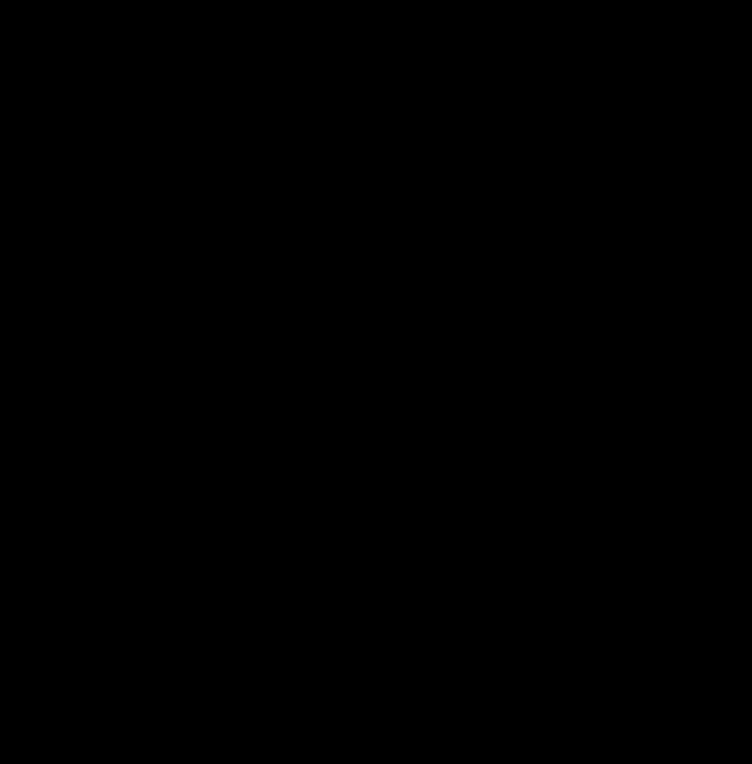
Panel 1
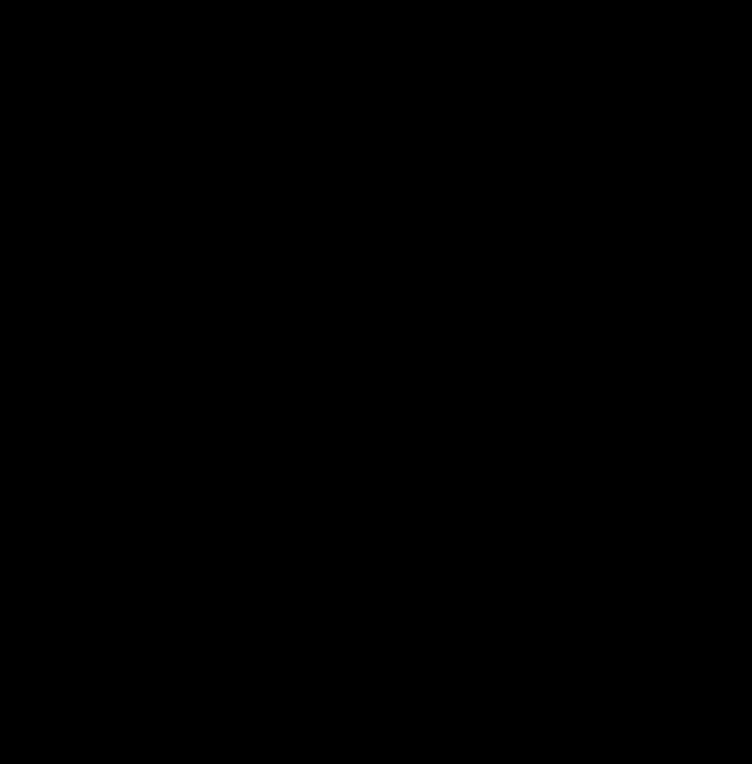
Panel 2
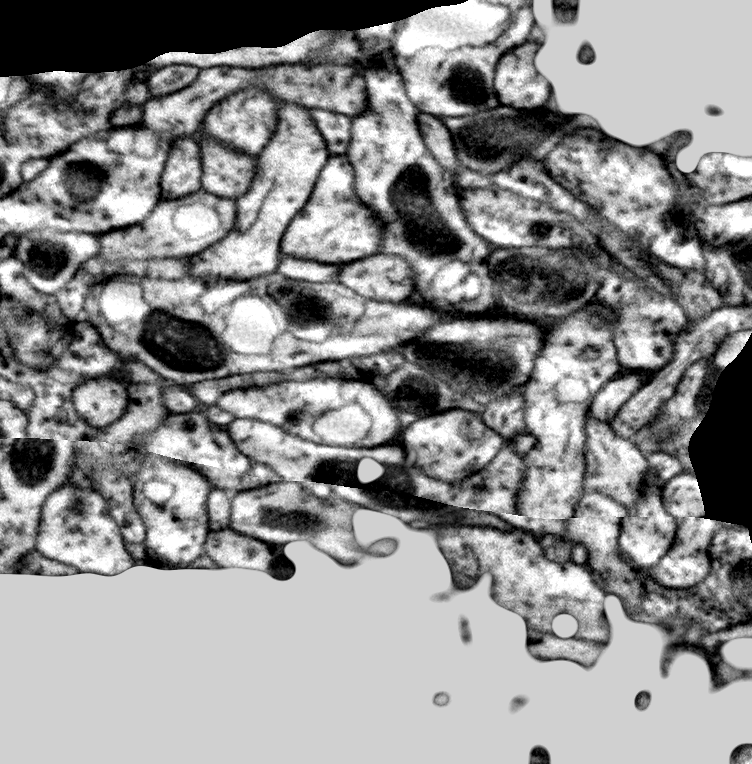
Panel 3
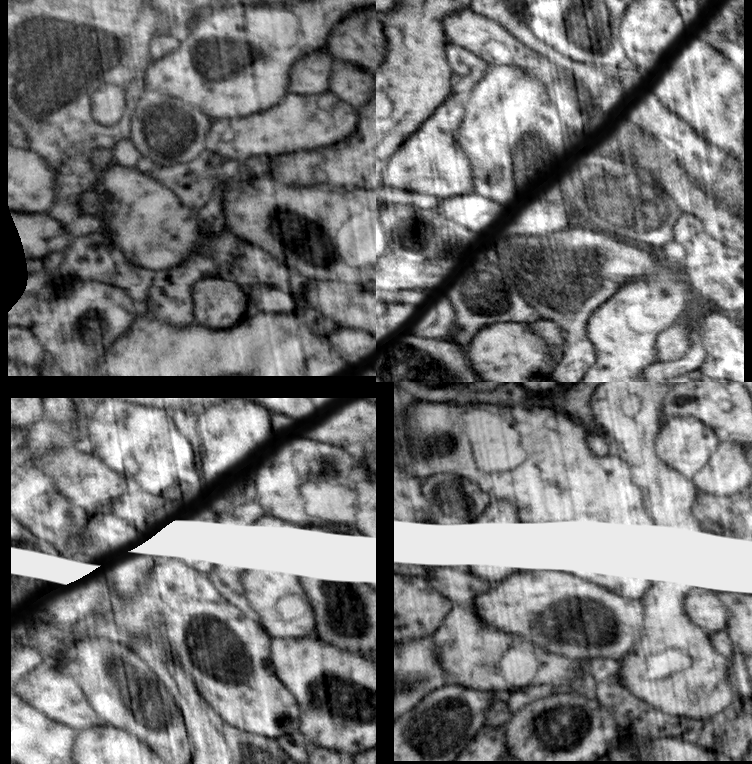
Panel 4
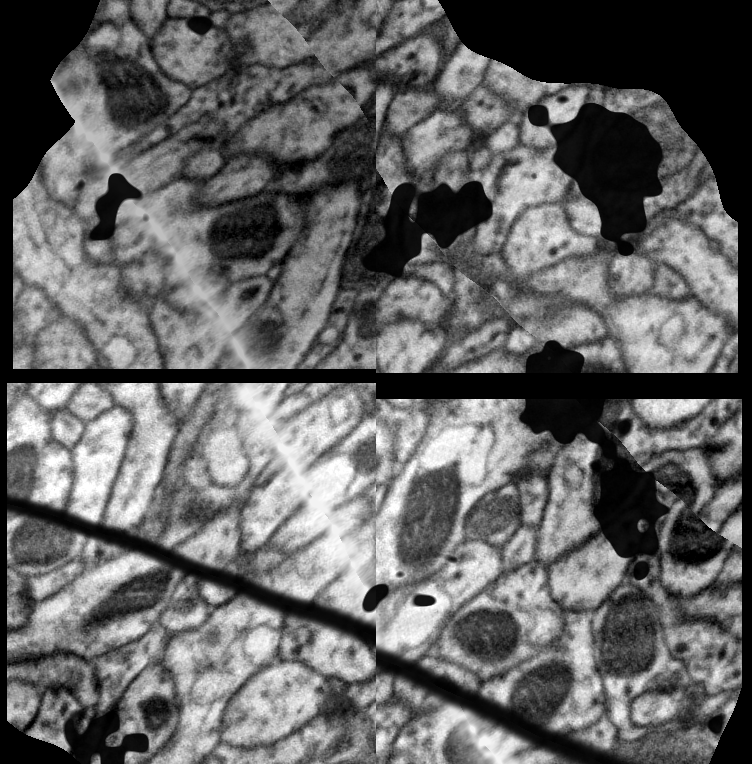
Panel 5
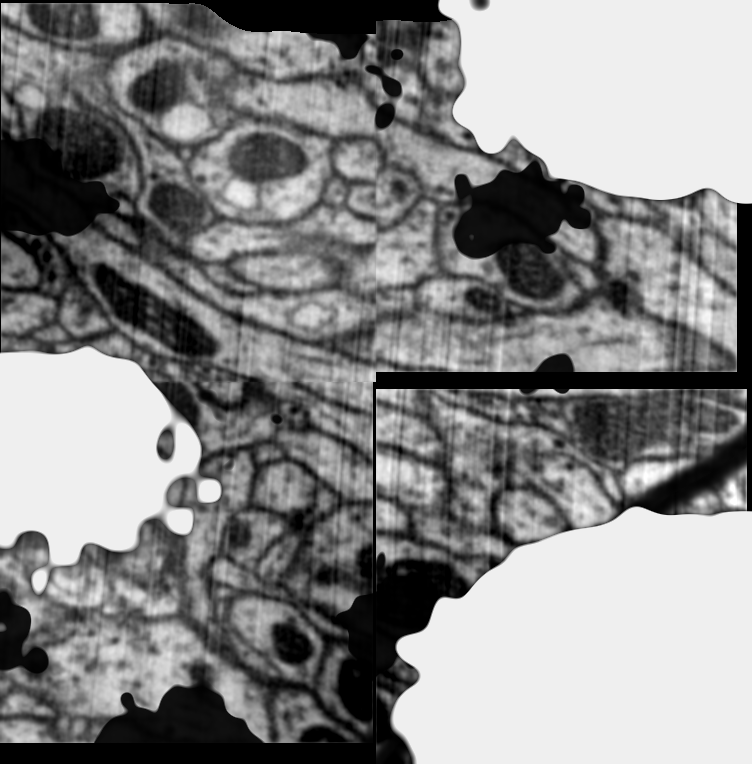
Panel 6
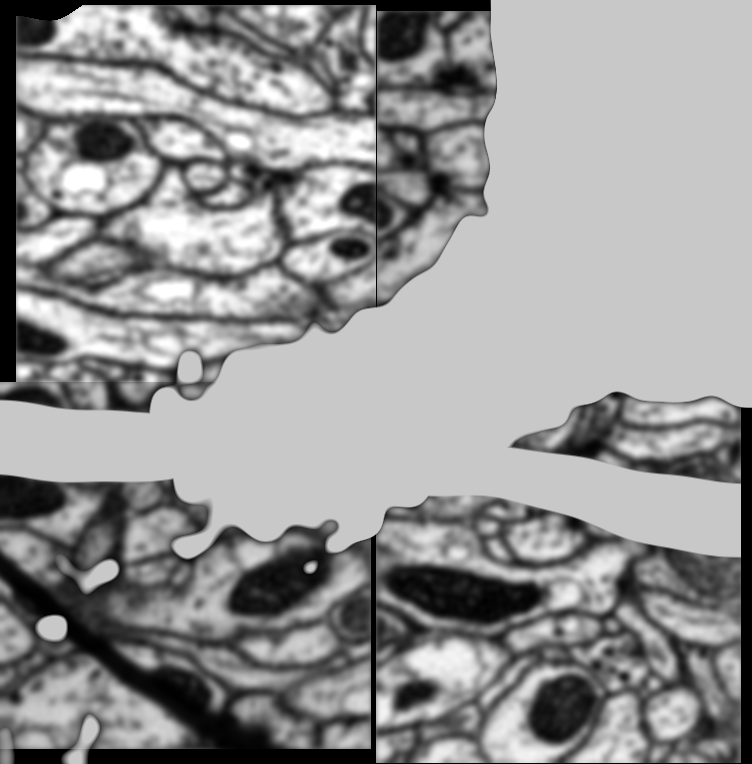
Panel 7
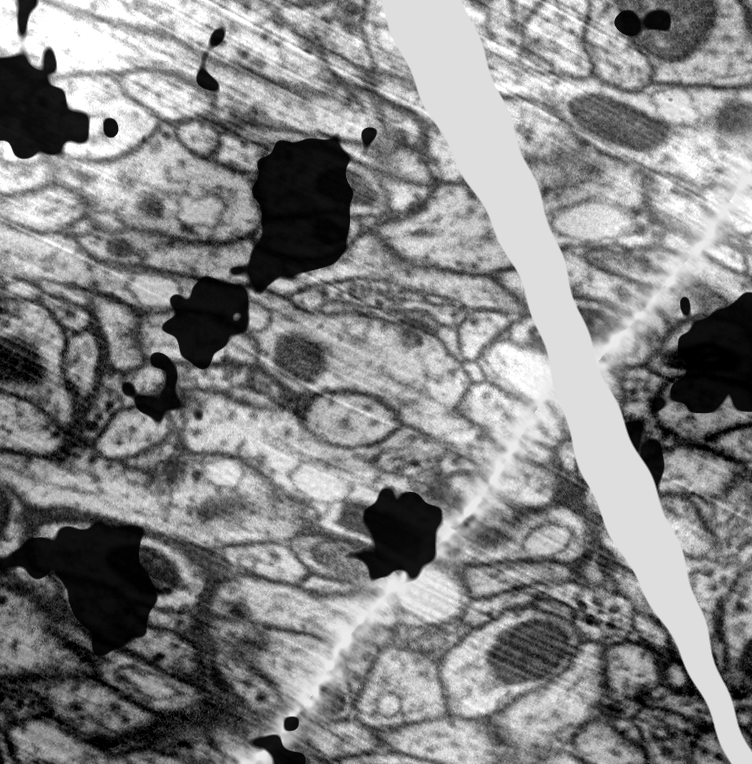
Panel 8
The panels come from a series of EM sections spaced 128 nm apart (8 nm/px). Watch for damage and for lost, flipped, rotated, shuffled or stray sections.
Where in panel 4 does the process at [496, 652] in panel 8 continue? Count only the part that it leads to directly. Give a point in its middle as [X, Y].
[673, 666]

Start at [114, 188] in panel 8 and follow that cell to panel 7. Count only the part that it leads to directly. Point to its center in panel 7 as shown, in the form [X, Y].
[177, 231]

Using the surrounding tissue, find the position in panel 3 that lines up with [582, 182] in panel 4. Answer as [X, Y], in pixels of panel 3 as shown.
[506, 274]

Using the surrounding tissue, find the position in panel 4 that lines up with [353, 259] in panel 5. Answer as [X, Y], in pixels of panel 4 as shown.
[528, 251]

